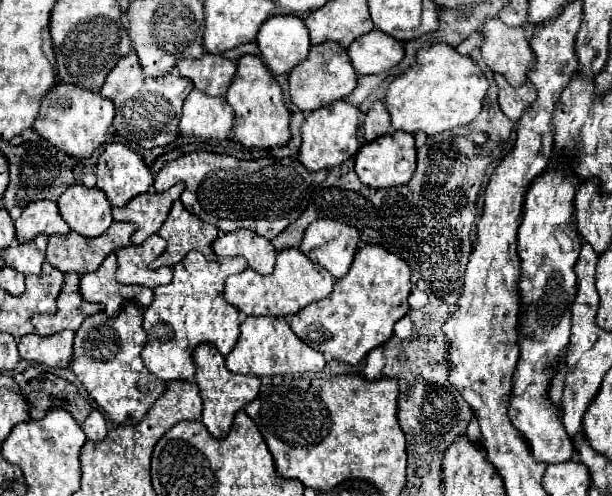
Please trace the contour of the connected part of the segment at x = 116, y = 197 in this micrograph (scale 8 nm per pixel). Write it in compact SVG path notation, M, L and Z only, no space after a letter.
M108 144L96 164L96 186L104 190L112 206L124 206L130 198L152 188L152 174L144 158L126 144Z

